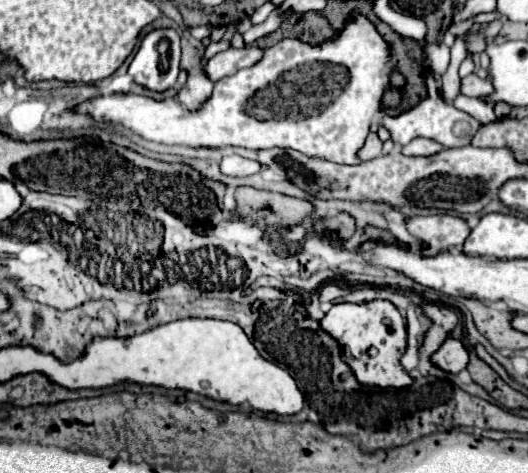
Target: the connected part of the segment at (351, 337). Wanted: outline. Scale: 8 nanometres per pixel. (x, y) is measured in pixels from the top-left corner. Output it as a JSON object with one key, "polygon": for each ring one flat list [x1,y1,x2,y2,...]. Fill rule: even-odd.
{"polygon":[[389,300,335,304,319,324,343,346,343,358,361,384,379,388,405,388,413,382,409,372,401,366,401,356,407,352,407,324,401,312],[371,346,377,348,377,356,367,354]]}

